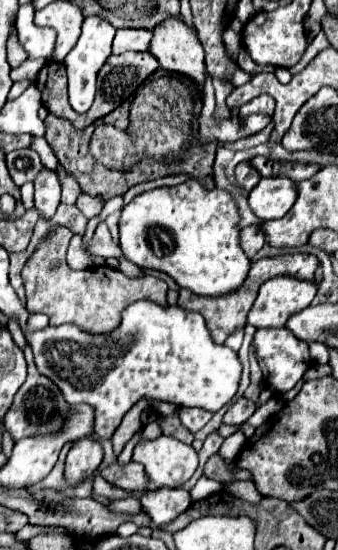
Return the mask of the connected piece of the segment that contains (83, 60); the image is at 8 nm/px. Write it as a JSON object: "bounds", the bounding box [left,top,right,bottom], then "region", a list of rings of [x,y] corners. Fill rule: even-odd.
{"bounds":[65,16,115,114],"region":[[[89,16],[83,22],[83,30],[81,30],[81,36],[79,36],[75,48],[65,58],[65,68],[67,68],[67,78],[69,78],[69,104],[79,114],[87,112],[93,104],[97,72],[101,70],[105,60],[111,56],[113,36],[115,36],[115,28],[109,22],[105,22],[103,18],[97,18],[97,16]]]}

